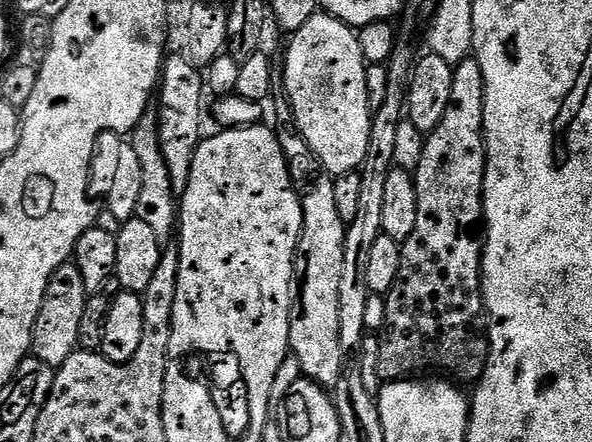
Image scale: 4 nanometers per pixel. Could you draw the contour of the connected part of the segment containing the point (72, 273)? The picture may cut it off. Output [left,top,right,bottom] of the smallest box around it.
[30,261,89,368]

